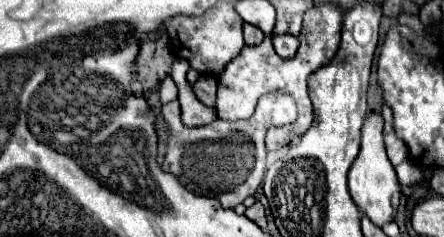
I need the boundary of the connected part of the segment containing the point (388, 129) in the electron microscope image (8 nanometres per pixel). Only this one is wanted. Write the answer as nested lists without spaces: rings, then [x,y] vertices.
[[[382,109],[380,113],[384,117],[384,143],[386,143],[386,153],[388,153],[388,159],[392,161],[392,165],[396,167],[396,165],[400,165],[402,161],[408,159],[408,149],[394,135],[394,129],[392,129],[392,111],[390,109]]]

